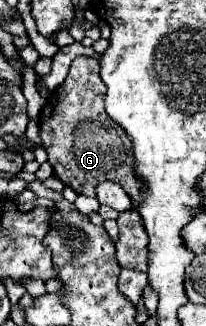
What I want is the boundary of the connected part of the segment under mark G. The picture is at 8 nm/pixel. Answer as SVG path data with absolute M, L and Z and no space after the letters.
M76 57L70 65L66 81L56 87L40 113L40 137L42 147L48 153L48 163L64 185L76 193L94 197L96 183L114 181L126 189L132 205L138 207L142 201L144 183L134 173L132 141L126 131L114 123L104 109L104 81L100 79L100 63L94 57Z

